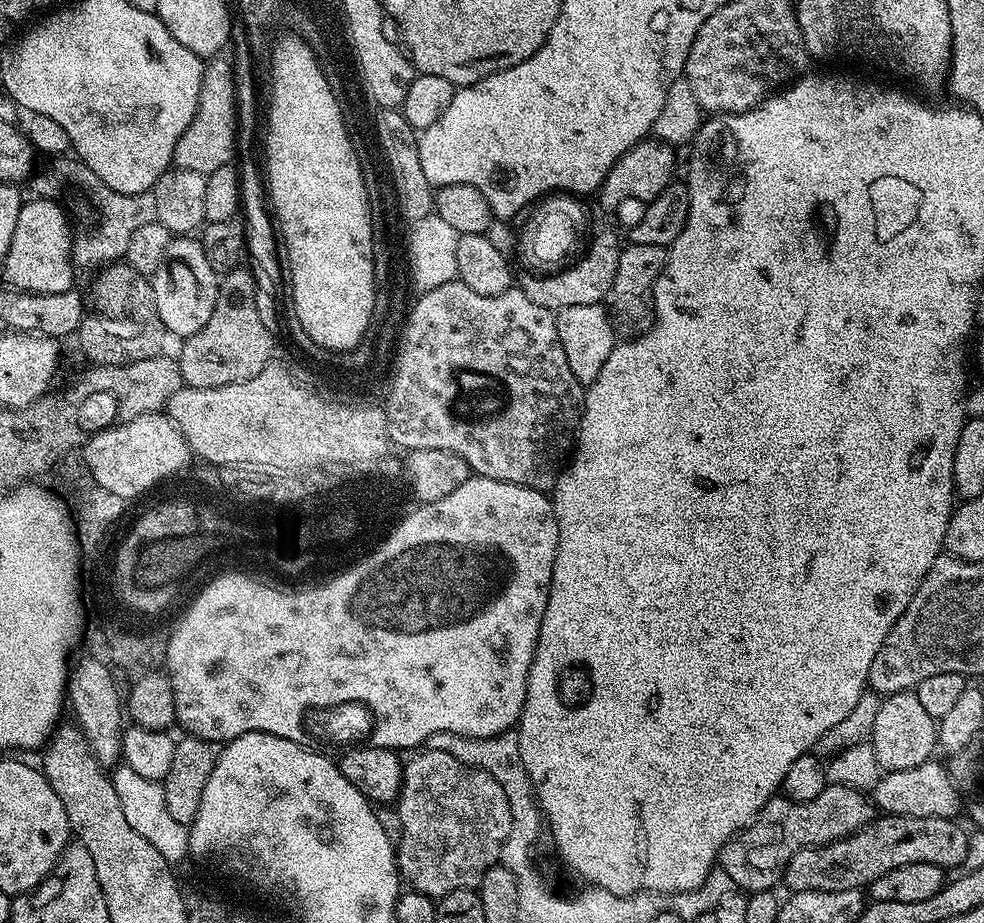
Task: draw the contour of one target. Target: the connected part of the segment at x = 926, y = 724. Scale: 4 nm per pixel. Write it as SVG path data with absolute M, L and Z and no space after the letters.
M915 691L896 692L893 696L883 697L870 737L881 769L884 772L901 772L933 759L935 752L932 751L937 751L938 748L937 723L918 703Z

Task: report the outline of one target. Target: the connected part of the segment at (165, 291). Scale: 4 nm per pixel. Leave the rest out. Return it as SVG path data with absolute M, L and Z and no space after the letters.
M173 238L166 246L162 266L158 266L150 279L154 302L164 323L165 333L172 335L173 332L179 338L187 338L198 334L198 330L206 326L214 310L218 273L210 266L210 262L206 262L206 254L199 239Z

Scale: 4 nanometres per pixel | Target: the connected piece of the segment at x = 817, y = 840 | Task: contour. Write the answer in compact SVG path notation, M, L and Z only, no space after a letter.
M827 784L818 794L818 798L810 798L810 802L794 802L783 794L773 795L770 802L762 806L756 817L748 821L748 826L737 832L732 839L726 841L724 849L718 857L718 867L730 874L733 885L745 893L771 892L784 879L784 871L794 854L803 848L821 848L823 844L832 844L843 836L854 834L860 828L865 828L874 819L874 804L863 791L844 784Z

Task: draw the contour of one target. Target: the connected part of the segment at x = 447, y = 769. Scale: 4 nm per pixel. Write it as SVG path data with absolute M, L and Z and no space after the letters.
M420 750L413 756L416 757L404 764L404 781L398 797L402 838L395 845L395 850L396 867L400 870L403 883L411 891L433 898L445 896L454 890L479 889L482 874L498 863L502 846L512 829L506 790L494 782L491 774L465 764L463 760L454 758L454 754L442 754L442 750Z

